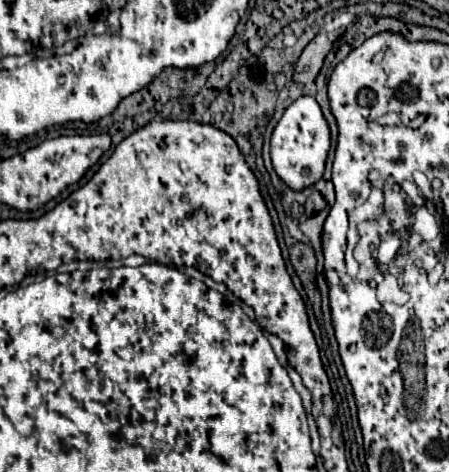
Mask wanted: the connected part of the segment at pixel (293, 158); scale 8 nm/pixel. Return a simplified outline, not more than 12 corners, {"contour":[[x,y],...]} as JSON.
{"contour":[[297,98],[271,136],[271,162],[291,190],[323,176],[329,126]]}

